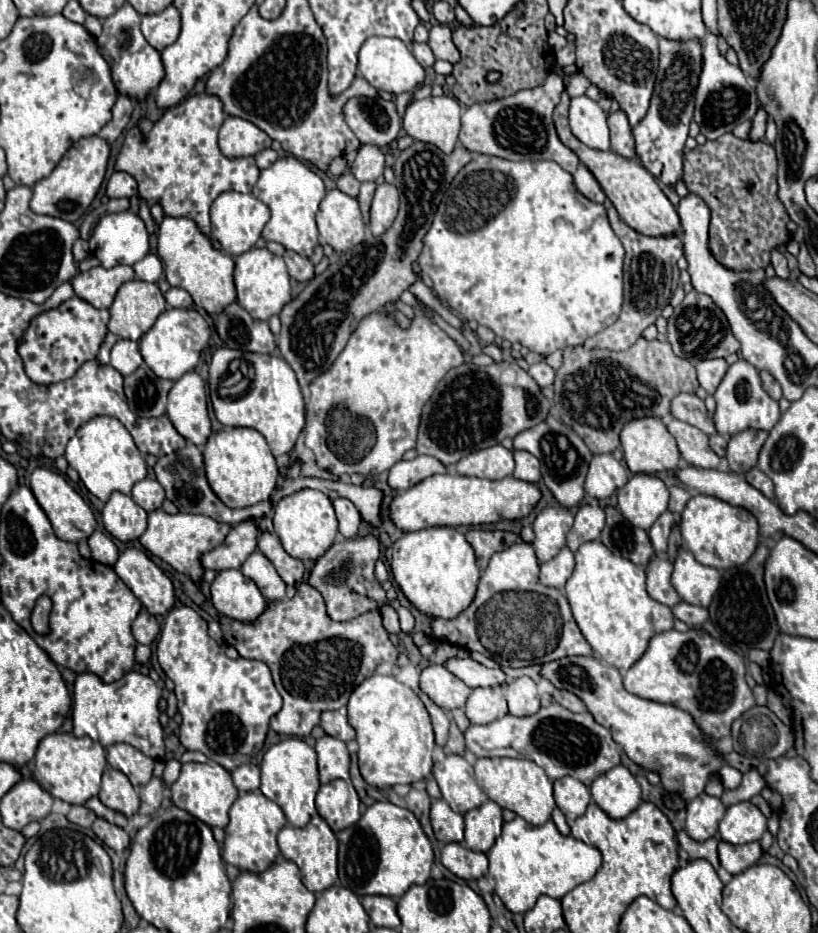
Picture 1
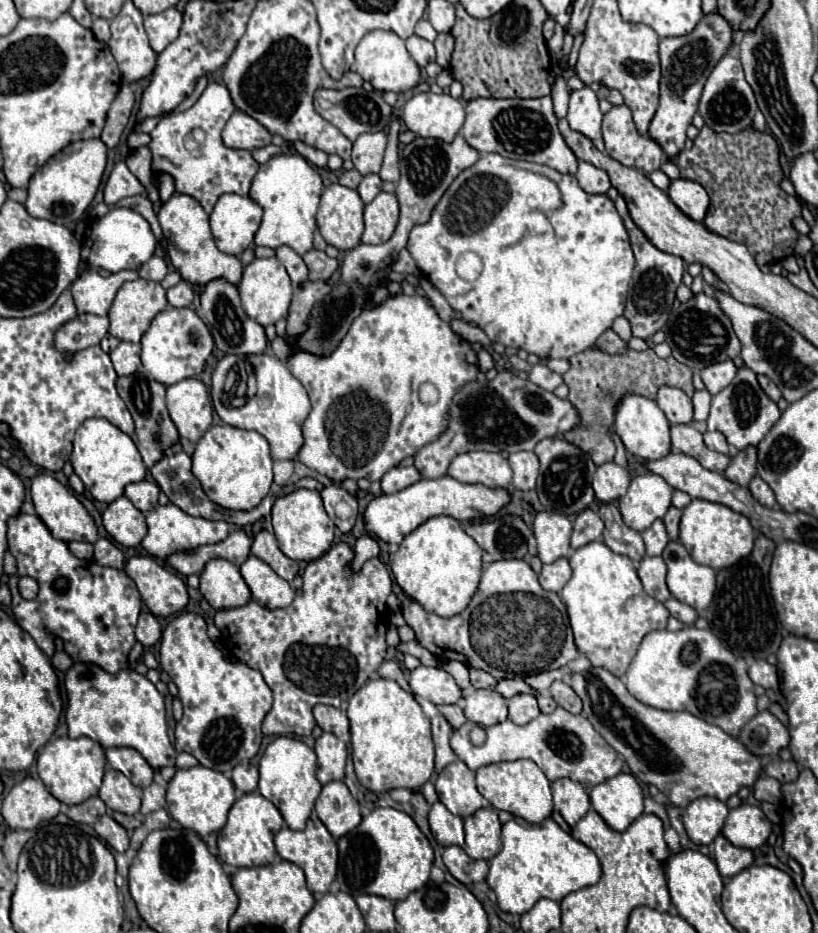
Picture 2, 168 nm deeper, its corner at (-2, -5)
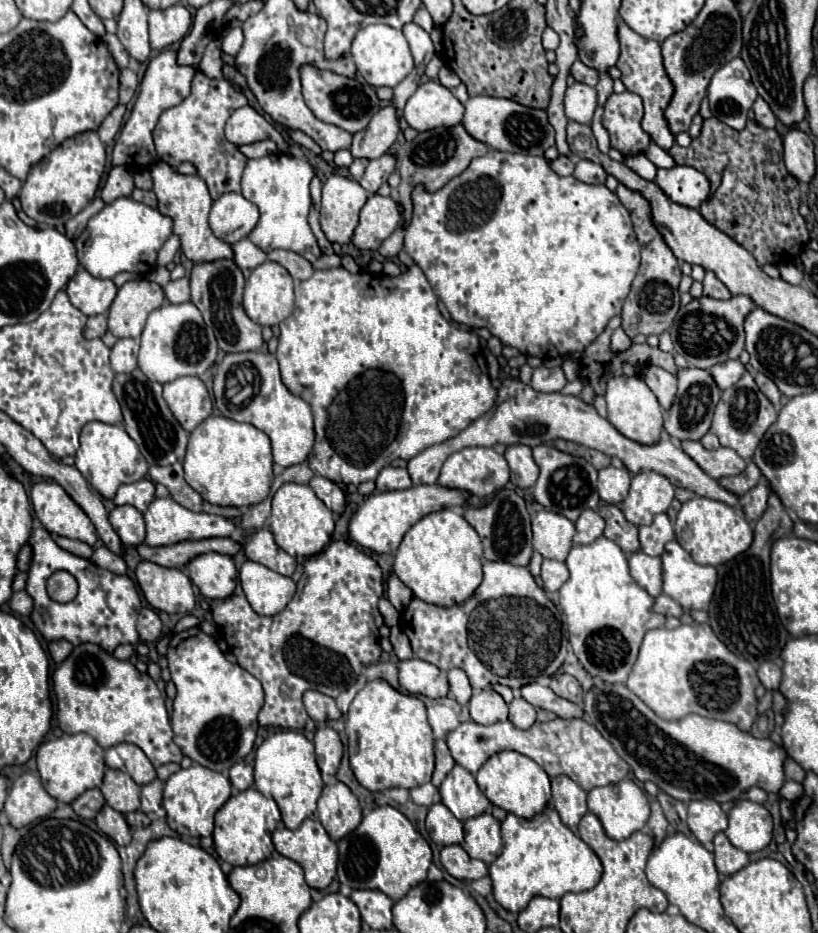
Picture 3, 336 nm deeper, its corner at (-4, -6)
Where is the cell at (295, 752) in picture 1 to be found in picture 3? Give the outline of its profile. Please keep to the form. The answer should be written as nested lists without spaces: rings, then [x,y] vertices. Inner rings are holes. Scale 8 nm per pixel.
[[[294,730],[270,734],[256,750],[254,786],[264,796],[276,800],[286,828],[290,828],[290,830],[298,828],[308,816],[314,814],[316,800],[324,786],[318,764],[316,764],[314,744],[310,740],[306,740],[306,736],[302,732],[294,732]]]

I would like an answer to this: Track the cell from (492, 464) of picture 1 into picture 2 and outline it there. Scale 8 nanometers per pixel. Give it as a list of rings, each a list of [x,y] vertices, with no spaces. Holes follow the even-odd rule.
[[[468,451],[456,455],[448,467],[448,475],[460,483],[482,483],[486,487],[508,489],[512,481],[510,463],[500,453]]]

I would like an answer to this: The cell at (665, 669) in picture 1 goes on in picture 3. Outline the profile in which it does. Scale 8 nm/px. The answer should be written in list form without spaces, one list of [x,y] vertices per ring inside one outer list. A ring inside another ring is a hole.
[[[680,624],[674,630],[656,628],[646,632],[638,660],[626,686],[648,708],[664,720],[676,720],[686,714],[700,714],[714,720],[726,720],[750,732],[758,716],[756,686],[760,684],[750,662],[734,656],[712,632],[708,624]]]

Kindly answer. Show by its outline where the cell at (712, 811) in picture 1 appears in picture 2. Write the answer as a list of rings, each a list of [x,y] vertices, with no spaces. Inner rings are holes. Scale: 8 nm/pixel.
[[[702,797],[692,801],[684,813],[684,827],[688,837],[696,845],[712,843],[714,837],[722,831],[726,815],[728,815],[726,803],[718,799]]]

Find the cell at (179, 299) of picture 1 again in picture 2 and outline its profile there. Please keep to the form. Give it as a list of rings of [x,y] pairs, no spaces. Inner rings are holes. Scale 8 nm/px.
[[[180,281],[178,285],[174,285],[166,291],[166,299],[172,307],[190,307],[194,301],[194,293],[186,281]]]

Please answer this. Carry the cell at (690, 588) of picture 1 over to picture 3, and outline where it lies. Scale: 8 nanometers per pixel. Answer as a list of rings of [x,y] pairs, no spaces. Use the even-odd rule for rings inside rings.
[[[668,542],[662,554],[664,594],[674,598],[686,612],[708,610],[716,588],[716,568],[700,566],[676,542]]]

